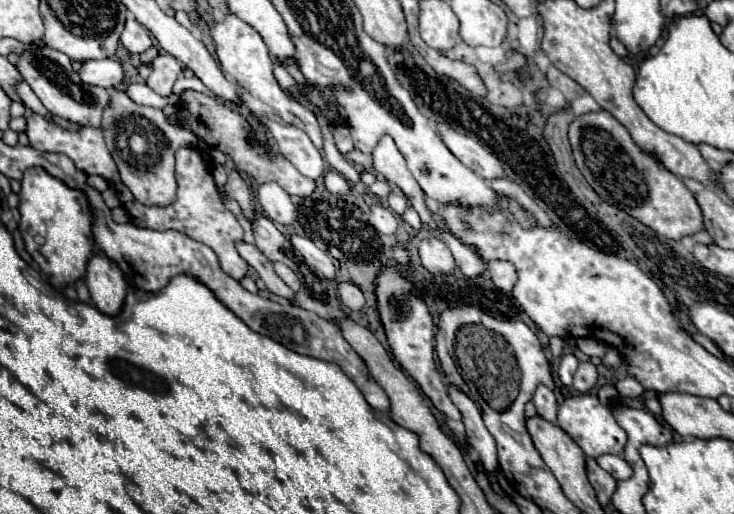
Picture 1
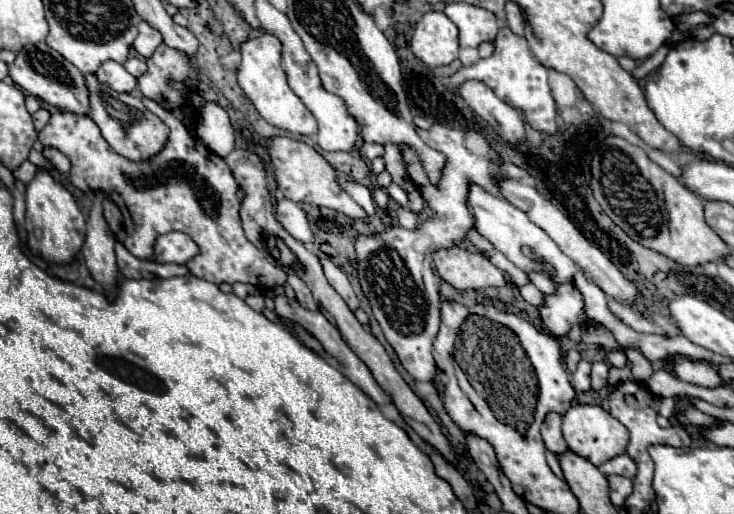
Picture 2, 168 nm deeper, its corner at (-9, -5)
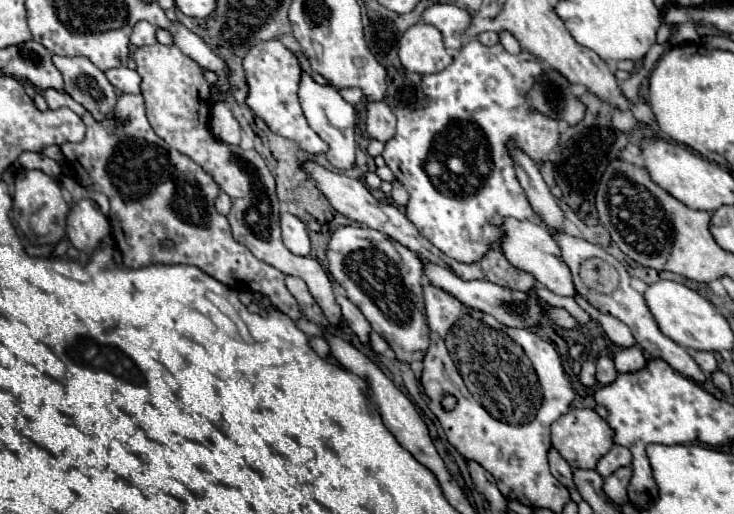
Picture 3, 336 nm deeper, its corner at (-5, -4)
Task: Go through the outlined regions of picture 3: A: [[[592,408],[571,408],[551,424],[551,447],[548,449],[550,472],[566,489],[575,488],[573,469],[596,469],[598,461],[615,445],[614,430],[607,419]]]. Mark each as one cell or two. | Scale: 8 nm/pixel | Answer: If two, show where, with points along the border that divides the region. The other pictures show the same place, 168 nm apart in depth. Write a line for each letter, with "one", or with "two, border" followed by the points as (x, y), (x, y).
A: two, border (551, 447), (562, 457), (573, 468)

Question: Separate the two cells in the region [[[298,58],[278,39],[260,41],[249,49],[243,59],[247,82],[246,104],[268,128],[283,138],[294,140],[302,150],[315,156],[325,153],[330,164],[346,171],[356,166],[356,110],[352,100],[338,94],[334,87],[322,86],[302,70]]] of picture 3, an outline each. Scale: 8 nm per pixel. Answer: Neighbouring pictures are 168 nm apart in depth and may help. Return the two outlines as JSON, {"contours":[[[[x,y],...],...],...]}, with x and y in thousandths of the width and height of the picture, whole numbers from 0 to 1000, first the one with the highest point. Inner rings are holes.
{"contours":[[[[379,76],[354,80],[339,95],[331,115],[337,160],[335,202],[365,249],[386,268],[401,272],[411,292],[429,304],[444,298],[446,280],[422,249],[407,196],[406,173],[413,140],[406,113]]],[[[414,138],[410,142],[406,187],[414,228],[422,249],[446,280],[443,304],[450,319],[462,327],[463,335],[485,323],[482,296],[485,296],[485,274],[489,276],[489,268],[485,263],[489,237],[485,239],[485,214],[477,202],[480,195],[460,183],[460,175],[456,175],[450,165],[439,167],[439,163],[433,163],[420,140]]]]}

